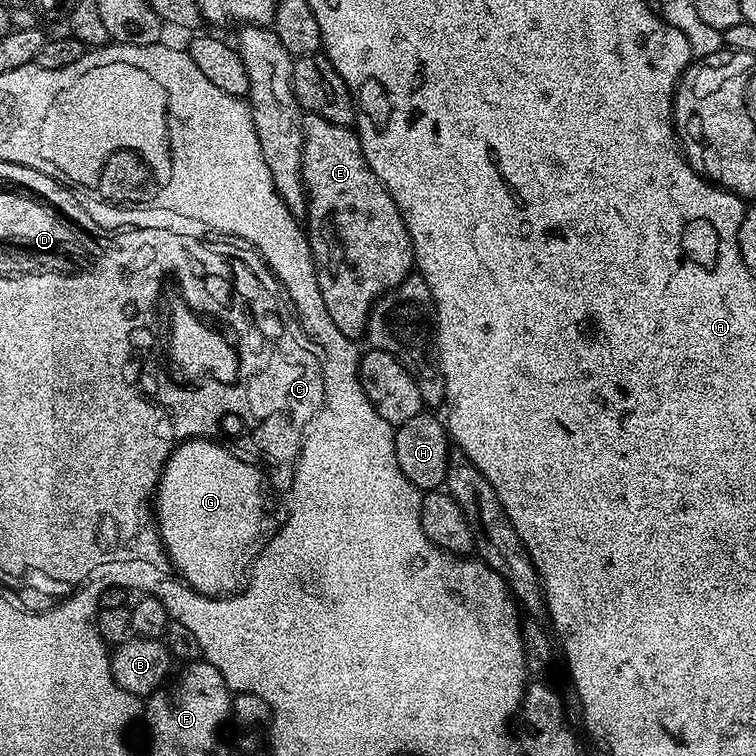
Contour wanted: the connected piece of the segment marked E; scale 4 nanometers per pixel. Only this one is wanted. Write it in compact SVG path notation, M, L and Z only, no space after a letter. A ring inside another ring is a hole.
M311 114L305 115L302 123L304 141L298 176L304 179L304 188L308 191L306 235L316 263L318 290L322 290L322 302L326 302L326 311L330 313L334 326L338 326L342 334L360 338L367 333L368 311L376 299L398 286L398 282L405 280L413 271L412 239L408 237L394 198L390 198L386 186L382 186L374 170L370 170L355 131Z

